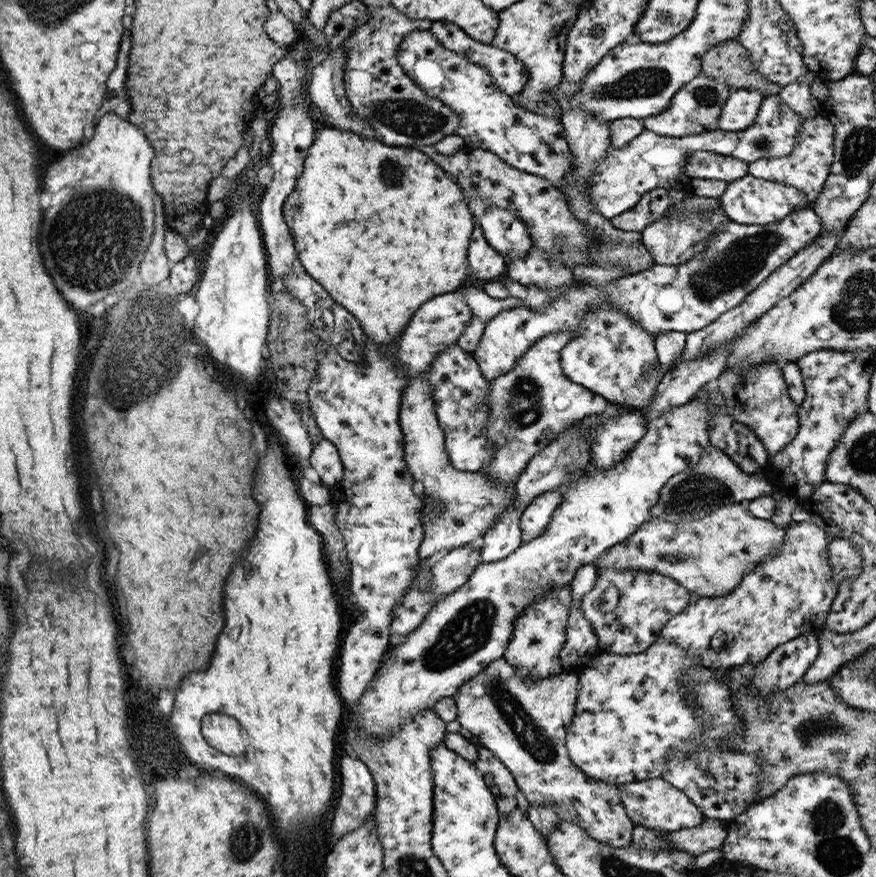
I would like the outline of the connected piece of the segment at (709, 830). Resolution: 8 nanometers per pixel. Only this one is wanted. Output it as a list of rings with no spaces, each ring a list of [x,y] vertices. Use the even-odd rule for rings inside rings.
[[[704,819],[698,826],[686,827],[665,836],[665,841],[676,850],[688,852],[693,856],[721,848],[731,838],[724,829],[725,821]]]

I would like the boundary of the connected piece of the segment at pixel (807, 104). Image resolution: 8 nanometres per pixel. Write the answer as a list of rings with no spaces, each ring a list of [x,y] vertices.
[[[804,73],[796,82],[781,87],[778,96],[786,101],[799,115],[814,117],[822,111],[819,101],[811,95],[810,84],[814,82],[812,73]]]

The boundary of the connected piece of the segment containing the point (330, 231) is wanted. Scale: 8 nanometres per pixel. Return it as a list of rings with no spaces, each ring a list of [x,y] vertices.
[[[324,127],[318,131],[318,139],[313,142],[304,162],[304,172],[298,177],[297,186],[293,190],[290,200],[284,204],[285,222],[289,230],[294,230],[294,242],[298,244],[297,256],[308,275],[312,276],[322,289],[334,299],[334,302],[346,308],[364,329],[364,335],[370,341],[378,343],[378,347],[388,348],[402,331],[406,330],[411,318],[421,309],[424,303],[444,294],[455,292],[456,288],[468,276],[469,242],[473,236],[474,217],[468,199],[455,179],[452,179],[445,170],[442,170],[431,158],[413,147],[388,146],[378,138],[362,138],[349,130],[340,130],[334,127]]]

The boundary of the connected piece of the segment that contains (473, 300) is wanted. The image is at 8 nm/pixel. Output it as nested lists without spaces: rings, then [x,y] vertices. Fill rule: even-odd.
[[[470,286],[470,288],[463,288],[462,296],[469,304],[470,310],[475,317],[478,317],[484,325],[490,322],[502,310],[509,310],[522,306],[522,302],[518,298],[509,297],[504,300],[498,300],[483,295],[481,290]]]

